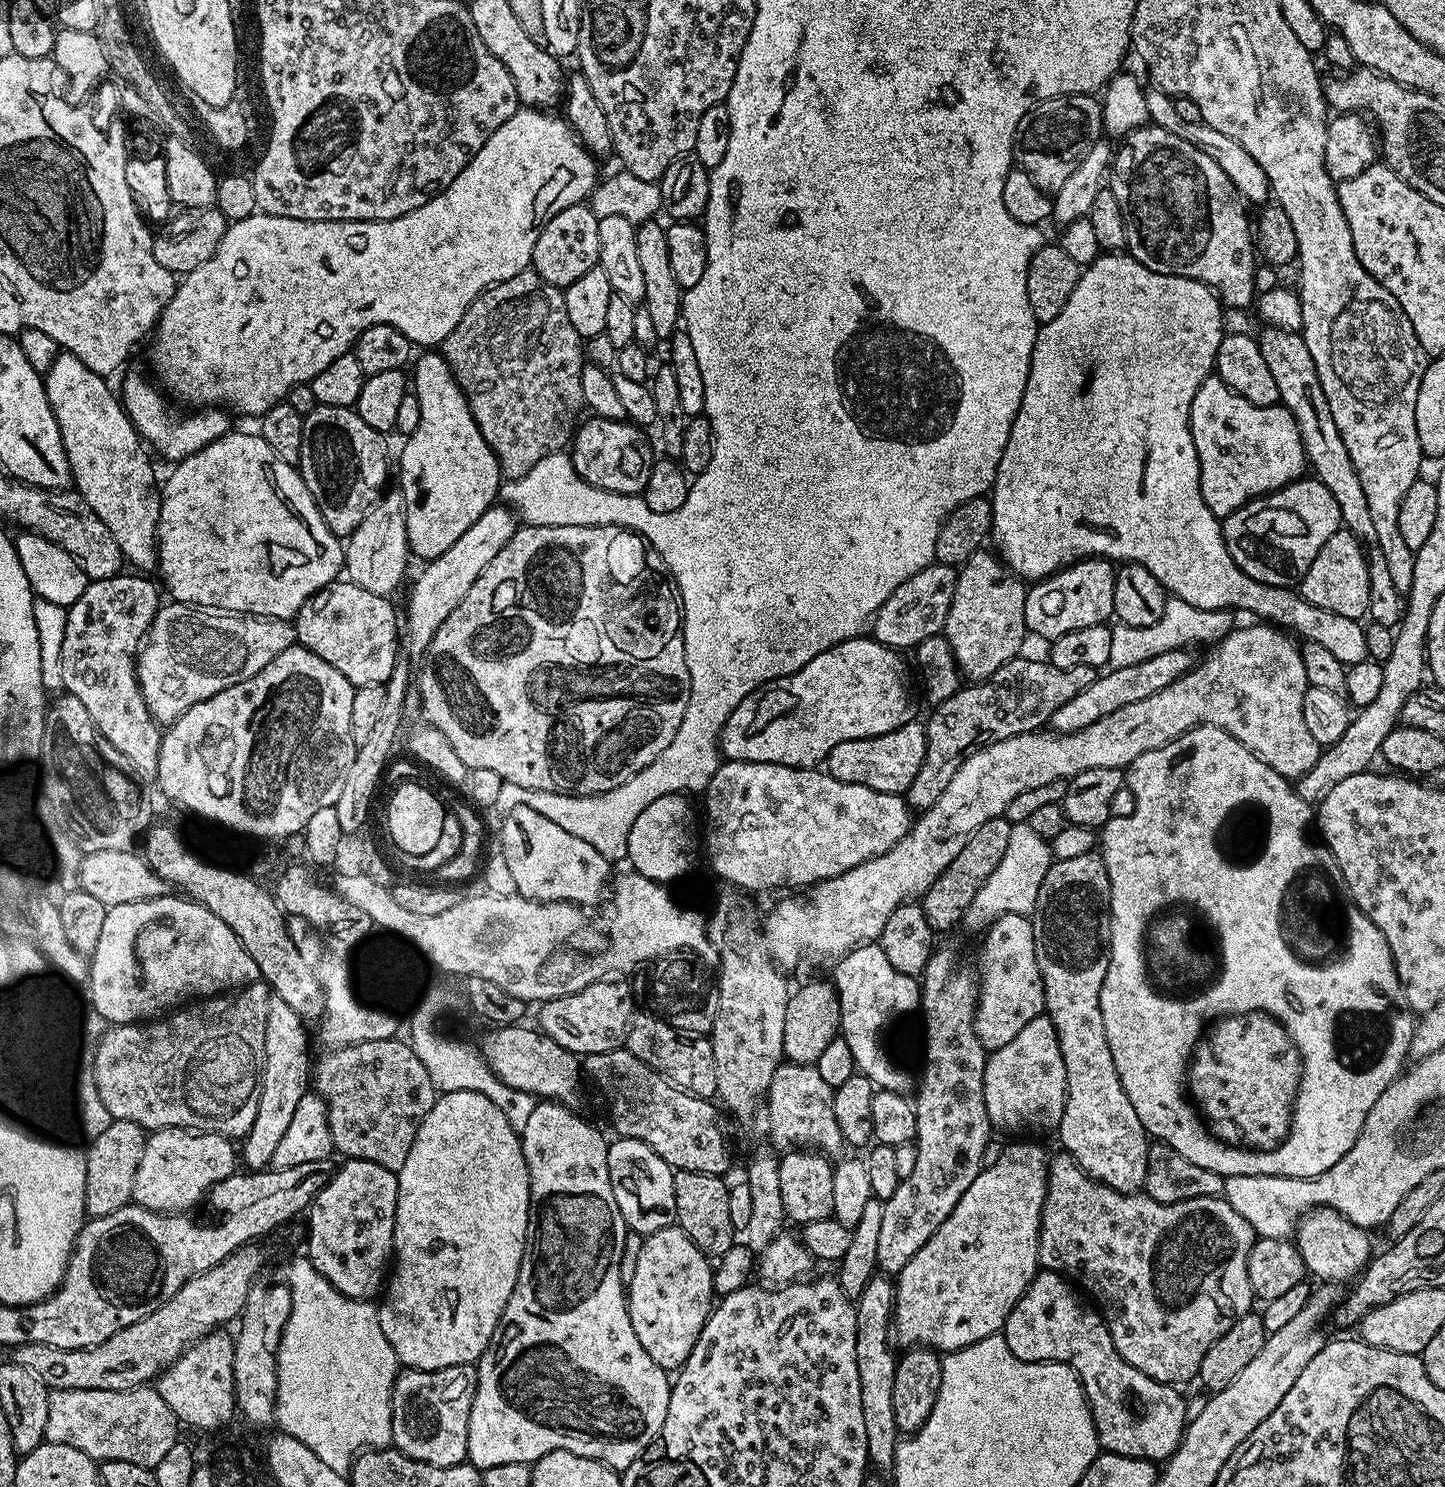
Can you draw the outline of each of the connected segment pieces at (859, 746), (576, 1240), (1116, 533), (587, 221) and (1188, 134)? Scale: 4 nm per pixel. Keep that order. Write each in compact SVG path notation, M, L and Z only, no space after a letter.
M919 722L903 724L898 730L887 732L874 738L858 738L838 742L834 750L830 750L826 761L828 775L838 778L838 782L870 786L870 790L879 792L907 793L910 782L922 770L922 762L926 758L925 725Z
M559 1102L537 1103L534 1114L530 1114L526 1126L522 1129L520 1145L532 1179L530 1206L528 1207L528 1237L526 1250L522 1254L522 1266L518 1270L518 1278L510 1294L510 1302L506 1302L506 1310L490 1338L488 1349L481 1354L475 1365L476 1393L474 1402L470 1406L467 1463L481 1470L490 1466L502 1466L506 1462L532 1464L538 1458L554 1450L570 1450L570 1454L597 1460L608 1468L623 1470L639 1460L641 1454L652 1445L653 1440L662 1430L662 1422L666 1422L666 1410L670 1410L672 1385L669 1373L660 1368L658 1362L654 1362L654 1358L646 1354L646 1350L642 1350L642 1342L638 1342L638 1334L634 1334L634 1326L630 1322L626 1286L620 1277L622 1246L626 1242L630 1229L624 1223L622 1210L618 1210L618 1202L614 1202L614 1190L610 1186L609 1141L604 1140L603 1134L594 1125L587 1124L582 1117L575 1116L572 1111L571 1107Z
M1102 254L1095 262L1087 265L1081 271L1078 286L1074 286L1074 294L1070 294L1070 302L1066 302L1062 314L1058 314L1054 322L1039 325L1036 333L1030 374L1026 378L1026 390L1022 394L1022 406L1018 406L1014 426L1010 426L1010 438L1002 450L1002 462L998 462L998 474L990 493L991 543L996 543L995 551L1005 566L1011 568L1025 582L1045 580L1046 577L1053 576L1055 572L1060 572L1063 568L1069 568L1071 564L1077 564L1078 561L1089 558L1141 564L1146 566L1146 570L1150 570L1150 574L1154 574L1154 578L1158 578L1158 582L1162 582L1165 592L1175 599L1197 607L1198 610L1222 611L1245 608L1246 611L1253 612L1256 615L1253 617L1261 621L1279 626L1284 630L1293 628L1298 635L1304 636L1300 638L1305 641L1318 642L1318 646L1330 650L1330 654L1334 654L1334 658L1338 658L1338 662L1342 662L1345 666L1357 664L1368 656L1364 634L1365 625L1360 620L1346 618L1342 614L1334 614L1330 610L1322 610L1322 606L1314 606L1306 602L1299 591L1292 588L1270 586L1250 578L1236 565L1234 558L1230 558L1226 550L1221 521L1212 513L1210 506L1206 506L1202 498L1200 467L1198 454L1194 450L1190 410L1194 402L1194 394L1198 394L1198 386L1202 386L1207 376L1213 375L1216 367L1218 346L1225 335L1223 314L1224 308L1220 303L1220 297L1200 280L1158 274L1142 266L1133 256L1127 254Z
M587 203L566 206L538 234L538 242L534 242L534 254L532 255L531 271L537 272L546 282L550 282L558 289L566 289L586 270L597 267L600 263L600 251L598 250L598 222L600 216L588 209Z
M1149 87L1144 96L1149 121L1155 127L1170 130L1170 134L1178 134L1178 138L1182 138L1182 142L1190 142L1190 146L1195 146L1198 150L1202 150L1202 154L1207 154L1221 168L1222 174L1226 174L1226 178L1230 178L1230 182L1235 186L1237 194L1249 205L1256 204L1255 206L1260 206L1269 199L1268 179L1262 170L1262 166L1258 166L1258 162L1254 162L1254 158L1250 158L1250 154L1246 154L1246 150L1242 150L1242 146L1238 146L1238 142L1234 142L1234 138L1221 134L1218 130L1214 130L1214 126L1204 122L1186 122L1174 110L1173 97L1167 96L1158 87Z

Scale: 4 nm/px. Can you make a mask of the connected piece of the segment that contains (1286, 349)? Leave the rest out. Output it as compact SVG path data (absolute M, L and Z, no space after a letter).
M1265 327L1264 333L1259 333L1262 358L1266 358L1266 366L1270 369L1275 384L1278 386L1280 403L1294 418L1298 426L1298 434L1302 438L1304 458L1311 475L1334 494L1334 502L1338 502L1338 510L1343 527L1355 534L1361 545L1367 546L1368 574L1370 578L1370 602L1367 615L1377 624L1396 626L1400 623L1402 615L1402 594L1394 590L1394 582L1390 579L1390 570L1386 567L1386 558L1376 543L1374 534L1374 521L1370 519L1370 508L1366 503L1366 494L1362 491L1362 484L1358 482L1358 474L1354 470L1354 462L1350 462L1350 454L1346 454L1346 442L1342 442L1342 434L1338 434L1338 426L1334 426L1334 414L1330 414L1330 402L1326 402L1326 390L1322 390L1322 382L1318 382L1318 366L1314 366L1314 357L1310 354L1310 346L1306 346L1303 335L1299 331Z

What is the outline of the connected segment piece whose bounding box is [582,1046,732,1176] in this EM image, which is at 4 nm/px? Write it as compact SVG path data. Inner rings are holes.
M626 1046L602 1054L585 1055L582 1072L600 1087L617 1137L646 1142L646 1146L650 1146L650 1150L676 1172L711 1176L727 1173L732 1164L732 1152L716 1113L717 1105L711 1099L695 1096L670 1083L658 1074L658 1070L646 1066L642 1058L634 1058Z

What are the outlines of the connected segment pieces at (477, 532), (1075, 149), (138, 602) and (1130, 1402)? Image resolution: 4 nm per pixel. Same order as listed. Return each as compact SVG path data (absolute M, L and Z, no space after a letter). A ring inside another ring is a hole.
M493 506L487 508L478 518L478 522L474 522L474 526L470 526L470 530L466 530L466 534L462 534L462 538L458 538L458 542L454 542L454 546L450 546L450 550L446 550L446 554L438 554L438 558L429 560L423 565L424 569L417 574L416 581L412 584L412 593L408 596L406 652L409 657L423 658L427 654L438 626L442 626L442 622L446 622L446 618L450 618L454 606L458 606L458 602L462 602L462 598L466 598L470 586L474 586L474 582L480 577L484 567L497 556L498 550L502 550L502 546L506 546L506 542L510 542L510 538L515 534L517 527L517 517L507 507Z
M1081 94L1078 96L1055 96L1049 100L1044 100L1041 104L1035 104L1030 111L1018 122L1018 130L1014 134L1012 143L1012 159L1015 167L1021 168L1043 192L1054 194L1064 183L1074 170L1078 170L1078 162L1090 150L1090 146L1101 139L1104 114L1102 104L1095 95Z
M131 575L91 581L82 598L68 609L66 634L62 634L62 682L63 691L86 706L117 757L125 756L142 775L152 778L158 770L162 728L146 706L136 677L136 657L162 597L147 575Z
M1037 1271L1030 1286L1024 1291L1022 1298L1018 1298L1014 1310L1010 1310L1006 1318L1002 1329L1004 1344L1010 1346L1010 1354L1014 1354L1014 1358L1022 1362L1067 1364L1075 1372L1084 1388L1084 1397L1088 1400L1096 1436L1100 1439L1103 1451L1116 1452L1119 1456L1136 1456L1139 1460L1153 1462L1167 1460L1176 1453L1190 1419L1190 1411L1188 1412L1180 1397L1181 1389L1171 1384L1160 1384L1154 1378L1142 1374L1142 1370L1134 1370L1134 1366L1130 1366L1122 1358L1122 1354L1118 1354L1103 1315L1097 1309L1095 1312L1092 1308L1084 1308L1083 1302L1076 1297L1077 1289L1072 1289L1071 1286L1073 1287L1059 1272Z

